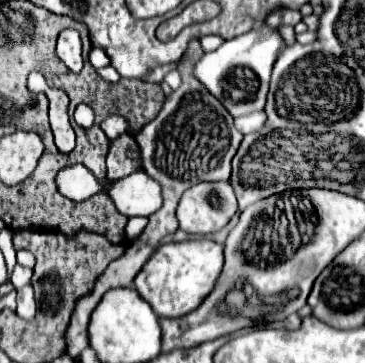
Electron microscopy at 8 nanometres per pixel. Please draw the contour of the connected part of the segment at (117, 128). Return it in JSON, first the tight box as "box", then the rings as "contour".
{"box":[102,116,128,138],"contour":[[[112,116],[112,118],[106,118],[102,122],[102,130],[108,138],[116,138],[116,134],[120,132],[128,132],[128,124],[126,124],[126,118],[122,116]]]}

